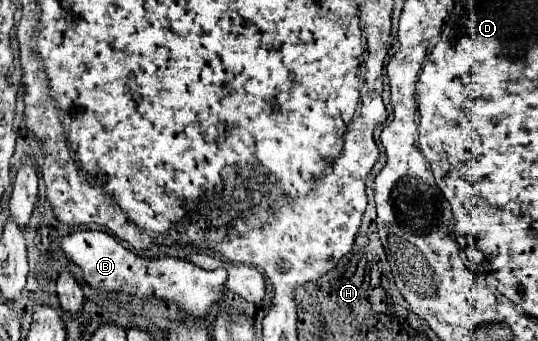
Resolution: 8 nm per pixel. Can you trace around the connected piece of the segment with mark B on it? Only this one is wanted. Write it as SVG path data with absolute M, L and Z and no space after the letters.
M77 231L73 235L63 237L61 241L63 253L83 269L85 281L103 291L123 291L139 297L159 297L165 301L177 303L183 311L193 317L205 317L209 307L223 297L223 283L227 279L225 269L205 271L189 261L157 255L157 257L141 257L135 251L123 247L113 235L103 231Z

